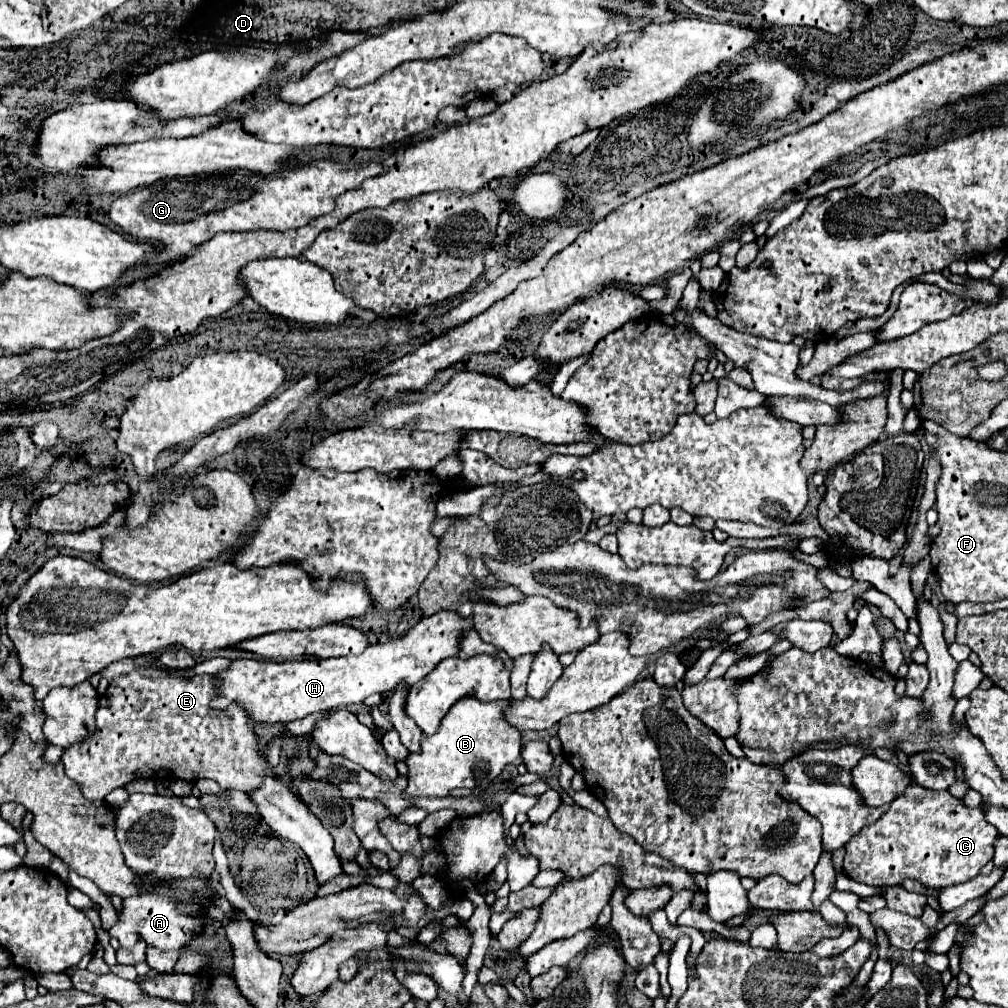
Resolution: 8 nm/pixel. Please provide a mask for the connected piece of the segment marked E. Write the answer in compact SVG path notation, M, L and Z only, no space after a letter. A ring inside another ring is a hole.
M137 667L129 675L117 675L109 681L105 695L99 699L99 709L95 713L95 733L85 737L81 743L73 743L65 749L61 761L65 765L65 775L73 779L85 799L105 799L117 787L127 785L135 779L153 779L153 781L173 781L183 779L195 783L197 779L213 779L223 789L255 789L259 785L259 773L271 773L277 777L271 767L265 763L253 725L247 721L239 705L229 705L225 711L209 709L209 701L215 695L217 679L213 675L197 675L191 679L171 677L165 669L159 667Z

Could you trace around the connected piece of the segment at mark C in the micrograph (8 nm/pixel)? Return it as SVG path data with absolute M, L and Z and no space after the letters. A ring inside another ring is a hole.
M911 785L885 815L851 837L845 845L843 871L865 885L901 885L903 879L911 877L927 889L939 891L979 875L981 867L993 859L995 837L997 829L983 819L979 807L969 809L947 791Z

